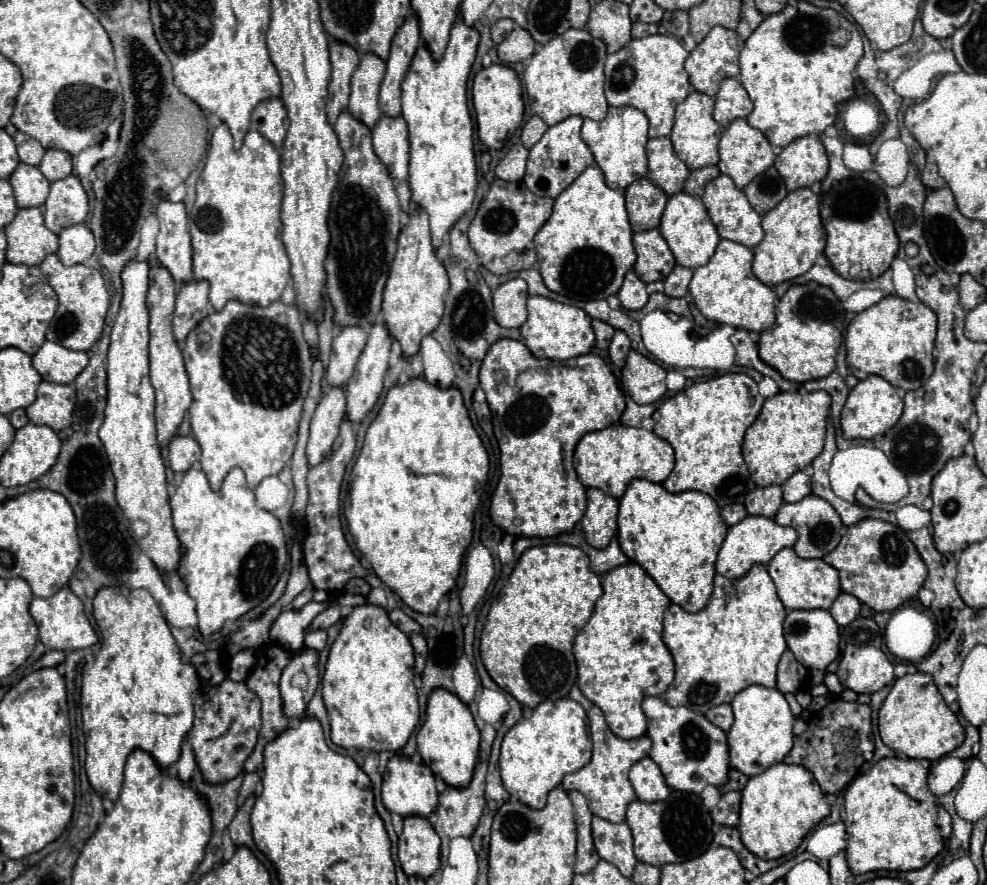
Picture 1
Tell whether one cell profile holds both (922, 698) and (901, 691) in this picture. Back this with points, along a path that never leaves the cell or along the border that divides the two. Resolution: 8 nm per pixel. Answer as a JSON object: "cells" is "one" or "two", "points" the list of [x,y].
{"cells":"one","points":[[911,701]]}

